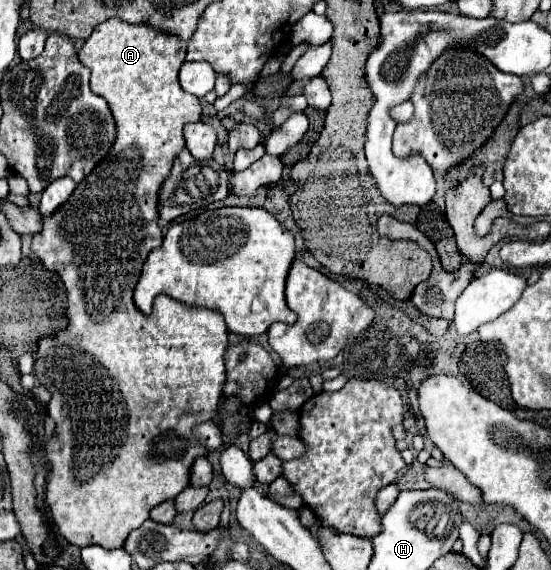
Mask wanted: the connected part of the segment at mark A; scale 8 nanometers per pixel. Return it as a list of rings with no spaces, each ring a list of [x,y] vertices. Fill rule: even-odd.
[[[120,17],[108,19],[106,23],[100,23],[92,31],[92,35],[86,39],[82,49],[78,51],[78,57],[92,71],[92,77],[90,77],[92,91],[108,101],[108,105],[114,113],[114,119],[116,119],[118,135],[116,135],[116,141],[114,141],[110,155],[86,177],[86,181],[76,185],[68,203],[64,203],[52,217],[44,217],[44,229],[40,233],[36,233],[32,239],[32,249],[42,259],[44,267],[48,271],[56,271],[60,275],[60,279],[64,281],[66,291],[68,291],[68,303],[70,303],[70,309],[66,309],[66,317],[70,321],[68,329],[60,331],[58,335],[40,339],[34,369],[36,369],[38,381],[52,393],[48,413],[56,421],[56,435],[54,435],[54,439],[50,439],[46,443],[46,451],[44,451],[46,461],[52,465],[52,471],[48,473],[46,503],[52,511],[52,517],[54,517],[54,523],[58,525],[60,535],[64,535],[70,543],[74,543],[78,547],[86,547],[86,545],[102,545],[104,549],[122,547],[126,537],[150,517],[152,507],[156,507],[158,503],[162,503],[166,499],[174,499],[182,489],[186,489],[190,485],[192,463],[198,457],[208,457],[206,449],[202,449],[202,443],[198,443],[192,429],[194,429],[194,425],[200,425],[200,423],[208,421],[210,417],[214,417],[218,413],[218,405],[222,401],[222,387],[226,381],[224,355],[226,355],[226,349],[230,345],[228,343],[228,327],[224,323],[224,317],[218,311],[210,311],[210,309],[202,309],[202,307],[188,307],[188,305],[164,294],[160,294],[154,299],[150,315],[140,313],[132,301],[134,257],[144,257],[146,253],[150,253],[150,249],[146,251],[148,245],[152,245],[152,249],[154,249],[156,241],[162,241],[162,229],[158,225],[158,189],[160,189],[162,181],[166,179],[166,175],[170,173],[174,157],[184,149],[184,135],[182,135],[184,125],[198,121],[200,113],[202,113],[200,99],[186,93],[178,83],[178,71],[180,71],[180,65],[184,63],[184,55],[186,55],[186,43],[178,41],[178,37],[174,37],[174,33],[162,33],[162,31],[150,29],[148,25],[130,25],[130,23],[122,21]],[[128,241],[138,241],[138,247],[132,249],[132,253],[128,253]]]

